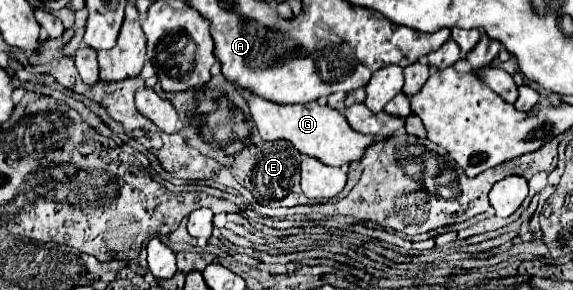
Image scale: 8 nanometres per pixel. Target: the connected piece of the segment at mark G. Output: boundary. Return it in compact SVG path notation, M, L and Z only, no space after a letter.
M252 94L250 102L250 112L252 120L256 122L256 128L262 136L262 140L276 142L276 140L286 140L290 142L300 154L312 156L328 166L346 166L350 162L358 162L366 148L374 144L374 138L362 138L362 134L354 132L346 118L330 108L330 106L320 106L318 102L308 102L308 104L274 104L264 98L258 98Z

